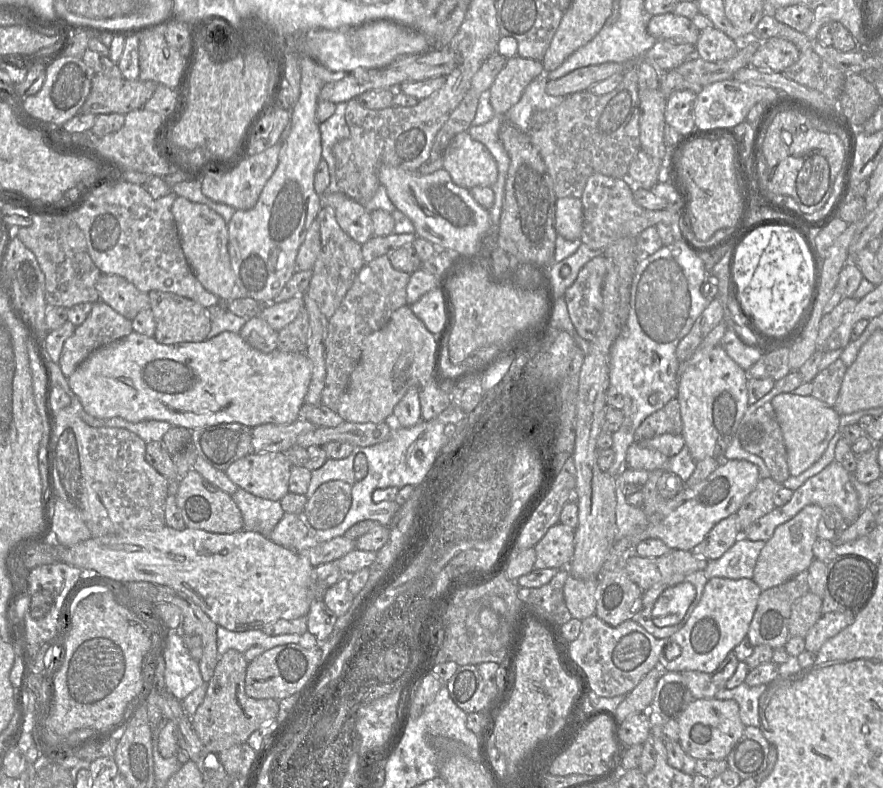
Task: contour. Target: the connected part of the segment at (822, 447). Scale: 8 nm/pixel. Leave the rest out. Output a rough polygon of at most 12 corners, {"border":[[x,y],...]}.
{"border":[[812,395],[770,403],[791,476],[813,465],[840,416]]}

